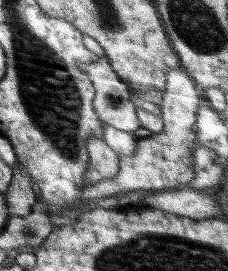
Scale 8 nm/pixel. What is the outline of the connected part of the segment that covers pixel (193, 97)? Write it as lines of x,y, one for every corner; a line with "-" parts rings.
170,68
167,78
166,92
163,94
162,119
164,127
160,132
136,141
136,151
132,156
119,156
120,167
114,178
98,179
95,183
85,188
79,200
73,205
61,207
61,211
78,208
89,201
120,196
132,191
159,192
165,190
182,189
185,184
195,179
194,140
196,132
192,131
196,121
196,112
200,103
200,89
196,87
195,80
180,68

